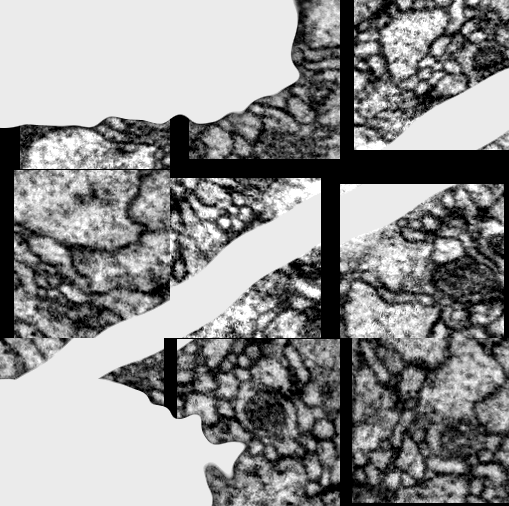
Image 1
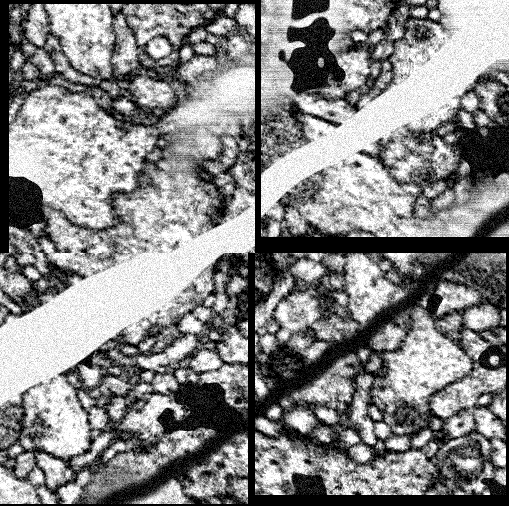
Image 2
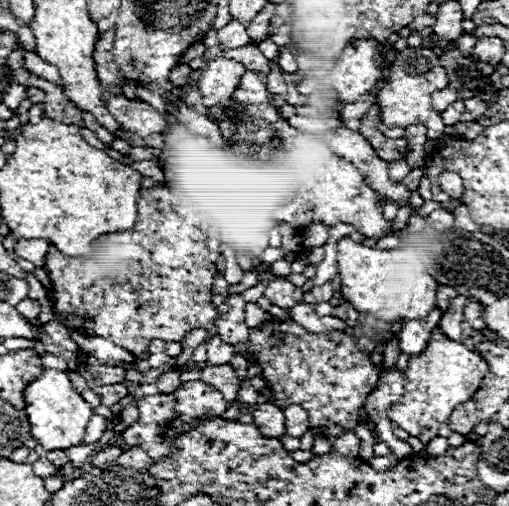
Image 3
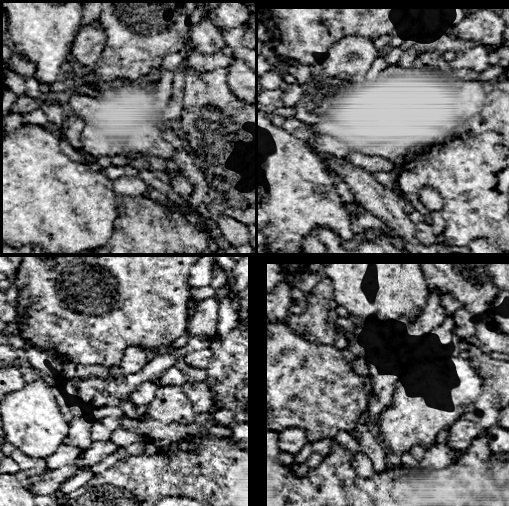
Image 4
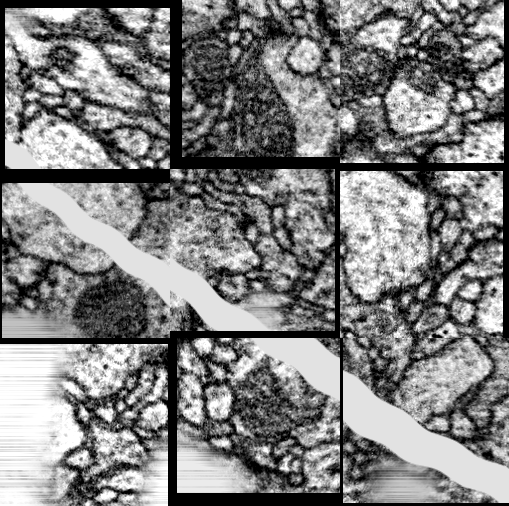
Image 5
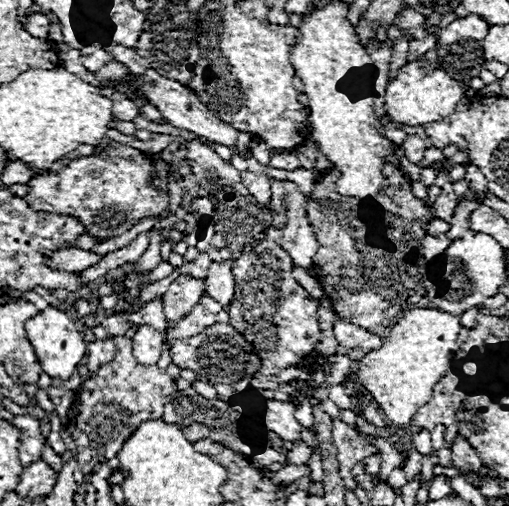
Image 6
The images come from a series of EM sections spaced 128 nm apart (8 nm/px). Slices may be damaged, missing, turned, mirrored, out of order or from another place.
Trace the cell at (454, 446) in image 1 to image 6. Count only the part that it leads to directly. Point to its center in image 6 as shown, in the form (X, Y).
(401, 377)

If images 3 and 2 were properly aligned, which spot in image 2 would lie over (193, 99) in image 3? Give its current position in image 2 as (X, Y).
(199, 71)

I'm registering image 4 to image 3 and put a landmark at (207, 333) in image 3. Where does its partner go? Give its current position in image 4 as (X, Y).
(184, 346)

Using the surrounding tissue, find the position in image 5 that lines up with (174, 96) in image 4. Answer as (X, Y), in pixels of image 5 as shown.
(232, 75)

